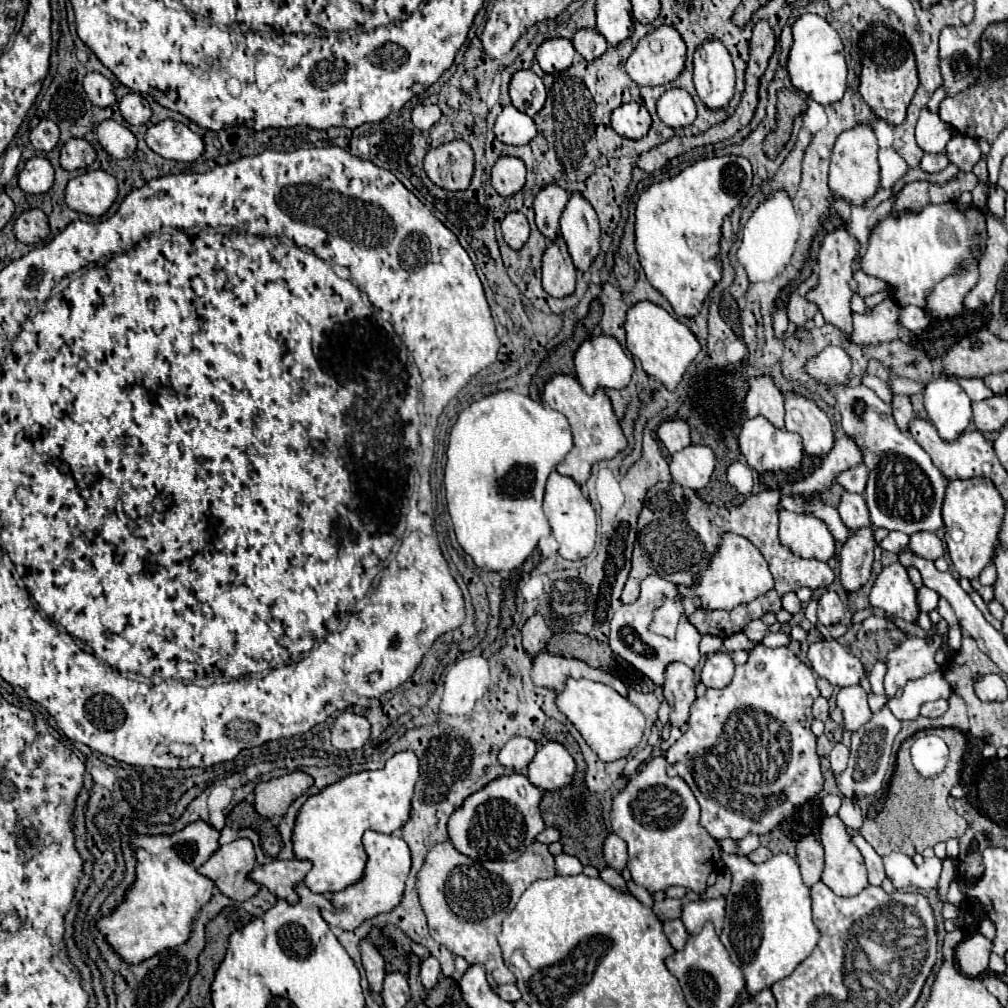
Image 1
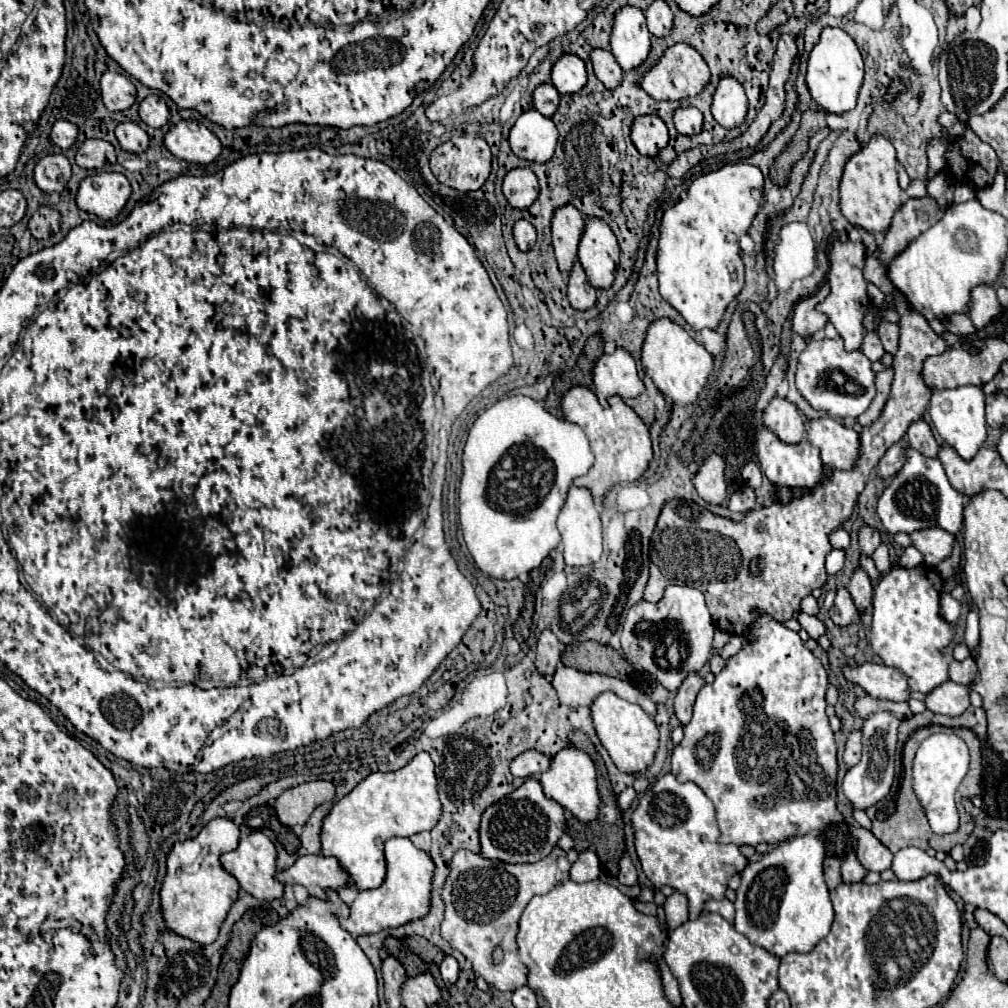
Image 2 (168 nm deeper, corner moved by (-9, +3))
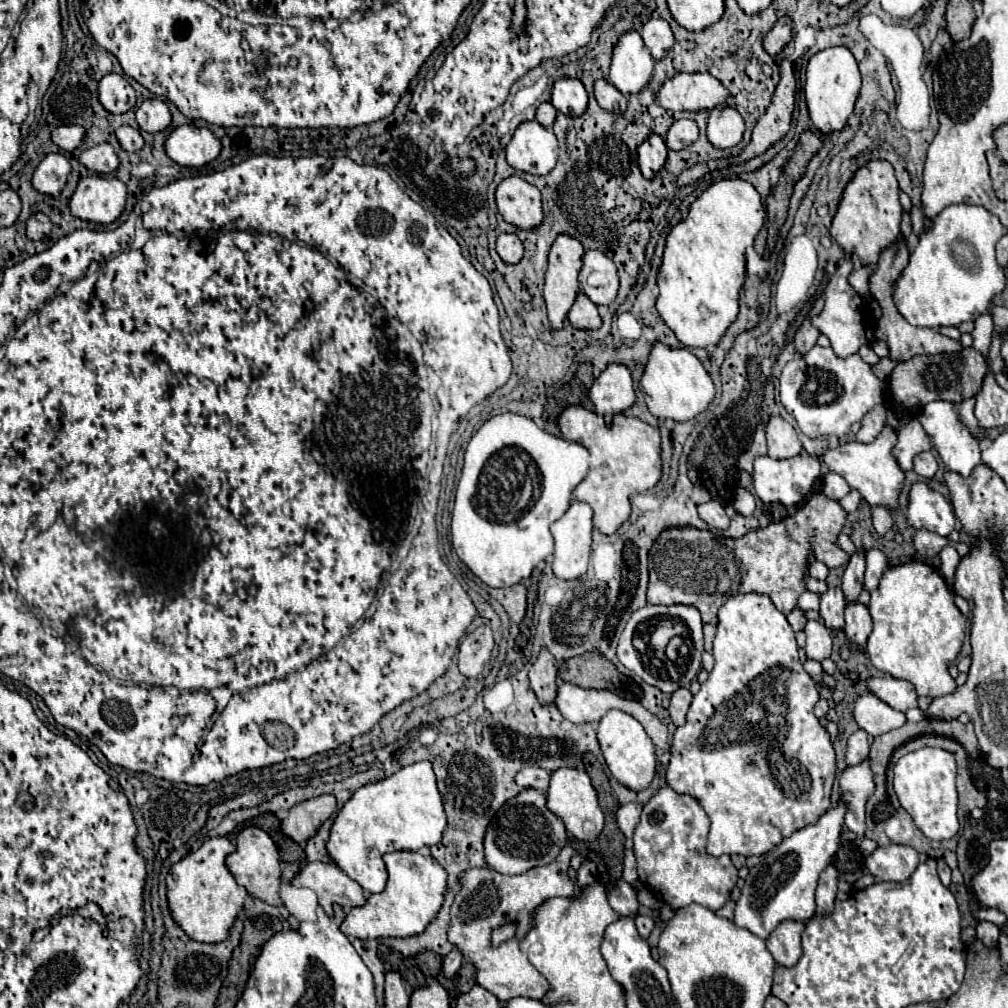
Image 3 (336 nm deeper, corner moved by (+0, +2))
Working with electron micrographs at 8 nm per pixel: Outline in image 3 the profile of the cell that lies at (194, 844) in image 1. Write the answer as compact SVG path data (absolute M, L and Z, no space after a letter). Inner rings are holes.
M212 837L204 841L196 851L190 851L184 859L172 865L166 887L170 915L176 925L194 941L220 943L228 937L228 929L234 923L238 911L248 899L248 891L236 883L232 873L226 869L224 859L234 851L234 845L226 837Z

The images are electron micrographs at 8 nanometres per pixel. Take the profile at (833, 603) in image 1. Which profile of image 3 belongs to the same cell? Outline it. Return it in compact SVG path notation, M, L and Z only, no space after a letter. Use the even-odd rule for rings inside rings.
M830 587L826 593L820 595L820 617L824 619L828 629L844 627L844 607L846 599L840 587Z

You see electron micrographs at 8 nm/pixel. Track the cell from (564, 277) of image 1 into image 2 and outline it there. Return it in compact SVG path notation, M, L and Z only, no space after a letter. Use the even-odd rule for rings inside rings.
M581 264L573 266L573 274L569 274L567 282L567 298L575 310L591 310L597 304L597 290L585 278Z

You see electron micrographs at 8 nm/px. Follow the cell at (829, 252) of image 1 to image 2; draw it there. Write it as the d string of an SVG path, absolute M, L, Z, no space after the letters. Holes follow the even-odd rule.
M835 242L831 252L829 252L829 286L831 294L817 306L819 312L827 314L829 322L837 328L839 336L845 340L845 350L853 352L859 350L865 338L865 326L863 326L863 316L869 310L871 302L867 298L867 280L863 278L863 262L865 262L865 246L857 242Z

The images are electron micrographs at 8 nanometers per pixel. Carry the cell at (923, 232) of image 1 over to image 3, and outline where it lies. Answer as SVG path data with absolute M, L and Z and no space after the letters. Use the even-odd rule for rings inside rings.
M966 203L946 207L932 219L930 229L918 237L910 263L894 283L892 297L898 311L908 323L932 329L974 321L1006 285L1006 273L994 255L994 247L1002 235L1006 235L1006 227L984 207Z

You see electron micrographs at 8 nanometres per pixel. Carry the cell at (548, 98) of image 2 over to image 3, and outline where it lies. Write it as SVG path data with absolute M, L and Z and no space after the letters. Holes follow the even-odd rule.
M548 101L540 103L540 107L536 109L536 121L544 127L550 127L554 123L554 119L556 119L556 109L552 107L552 103L548 103Z

